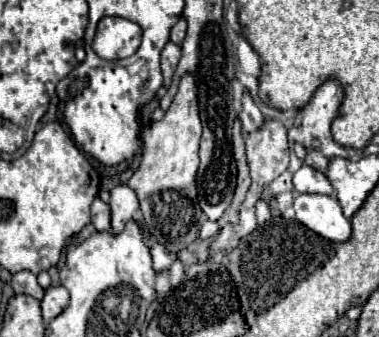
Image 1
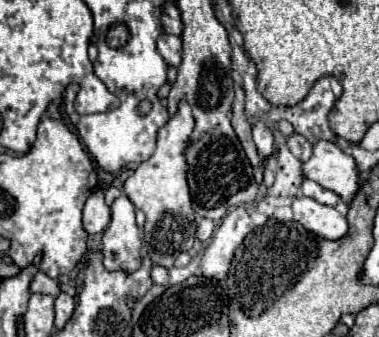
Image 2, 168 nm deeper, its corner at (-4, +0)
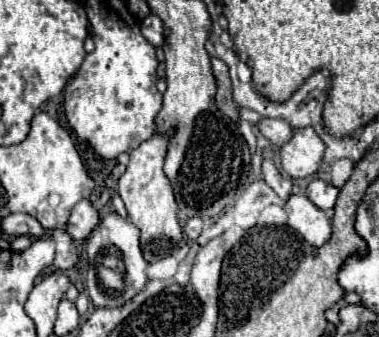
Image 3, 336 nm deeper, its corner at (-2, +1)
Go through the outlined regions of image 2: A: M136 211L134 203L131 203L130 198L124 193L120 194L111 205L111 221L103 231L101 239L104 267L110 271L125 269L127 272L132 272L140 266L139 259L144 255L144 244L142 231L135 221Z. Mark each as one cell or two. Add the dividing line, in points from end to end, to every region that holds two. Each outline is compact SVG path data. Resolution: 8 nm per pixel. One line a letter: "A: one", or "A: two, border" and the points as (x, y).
A: one

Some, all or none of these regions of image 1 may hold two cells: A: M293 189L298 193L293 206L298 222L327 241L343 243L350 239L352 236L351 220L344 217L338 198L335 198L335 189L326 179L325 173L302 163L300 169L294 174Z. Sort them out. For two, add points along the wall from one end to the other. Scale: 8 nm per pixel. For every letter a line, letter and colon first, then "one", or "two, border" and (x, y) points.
A: two, border (298, 194), (314, 193), (334, 196)

